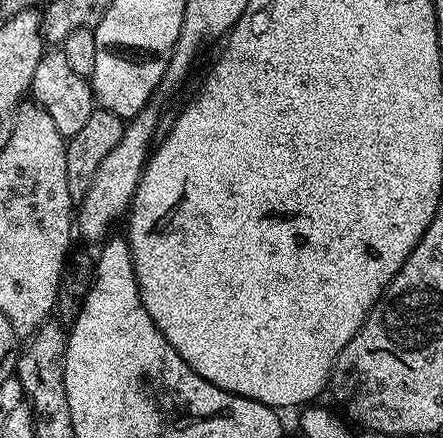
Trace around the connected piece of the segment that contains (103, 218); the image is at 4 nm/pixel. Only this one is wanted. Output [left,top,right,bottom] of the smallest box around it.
[75,104,161,243]

